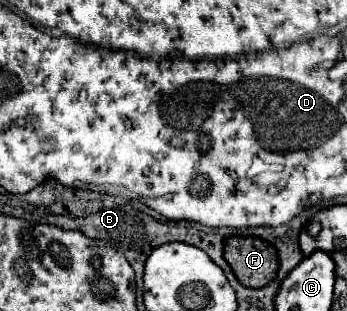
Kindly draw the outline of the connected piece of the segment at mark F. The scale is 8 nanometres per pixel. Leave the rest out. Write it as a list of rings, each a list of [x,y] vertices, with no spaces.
[[[230,236],[224,240],[224,258],[240,284],[248,288],[266,286],[278,270],[276,248],[256,236]]]

